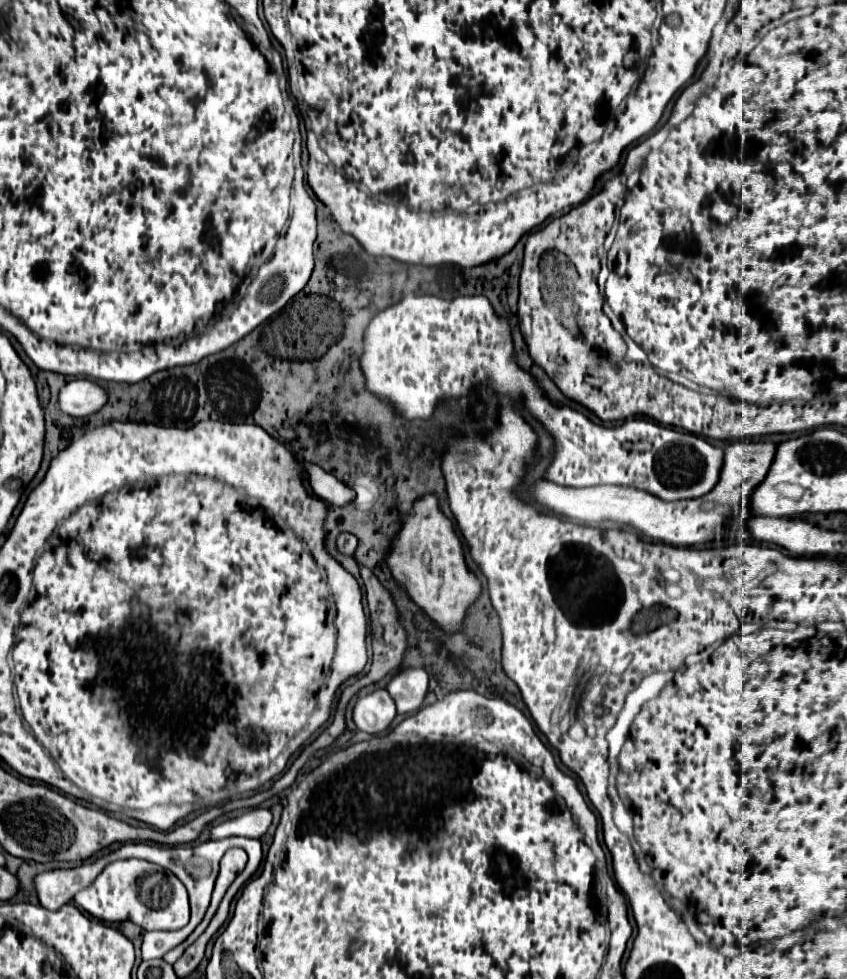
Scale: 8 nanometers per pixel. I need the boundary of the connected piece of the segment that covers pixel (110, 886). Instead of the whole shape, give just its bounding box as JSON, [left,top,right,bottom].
[74,859,190,931]

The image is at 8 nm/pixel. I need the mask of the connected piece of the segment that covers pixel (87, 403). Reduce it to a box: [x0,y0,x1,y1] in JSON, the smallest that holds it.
[60,379,108,417]

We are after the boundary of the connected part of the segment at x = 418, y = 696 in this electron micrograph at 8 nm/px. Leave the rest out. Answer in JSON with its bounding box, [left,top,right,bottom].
[388,667,428,713]

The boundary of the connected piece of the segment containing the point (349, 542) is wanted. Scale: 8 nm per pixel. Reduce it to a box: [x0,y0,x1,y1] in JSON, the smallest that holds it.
[338,533,358,555]

